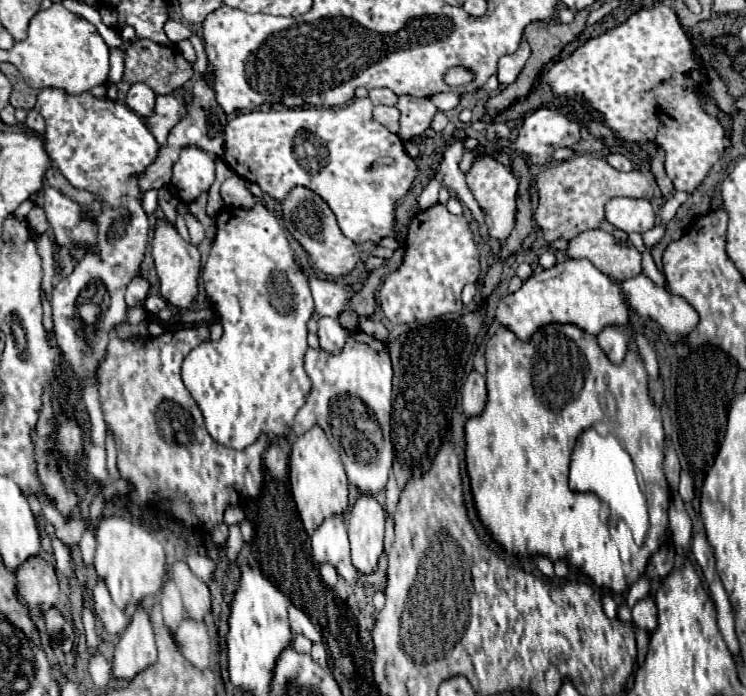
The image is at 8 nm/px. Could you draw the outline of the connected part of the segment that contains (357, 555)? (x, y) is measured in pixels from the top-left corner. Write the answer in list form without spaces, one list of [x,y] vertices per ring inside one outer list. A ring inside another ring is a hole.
[[[361,495],[349,513],[348,538],[353,565],[371,573],[383,553],[385,509],[373,495]]]

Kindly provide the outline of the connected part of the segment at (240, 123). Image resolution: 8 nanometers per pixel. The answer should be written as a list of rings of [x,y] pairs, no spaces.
[[[353,99],[339,109],[283,109],[283,111],[251,111],[233,117],[225,127],[225,153],[223,159],[245,181],[257,183],[267,195],[277,201],[287,197],[287,191],[295,185],[303,185],[321,195],[331,211],[337,215],[337,223],[345,237],[355,243],[377,241],[381,237],[393,237],[395,225],[395,201],[409,191],[417,165],[405,153],[399,135],[387,131],[373,119],[371,99]]]

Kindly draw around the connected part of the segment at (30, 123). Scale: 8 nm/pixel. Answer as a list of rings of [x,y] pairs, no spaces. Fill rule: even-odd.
[[[31,109],[31,111],[29,111],[25,125],[27,125],[33,133],[37,133],[37,135],[43,135],[43,133],[45,133],[45,121],[43,121],[43,117],[41,117],[41,113],[39,113],[37,109]]]

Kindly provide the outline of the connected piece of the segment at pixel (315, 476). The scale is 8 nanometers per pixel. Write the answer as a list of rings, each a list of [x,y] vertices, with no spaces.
[[[311,427],[305,435],[293,441],[291,463],[289,463],[289,481],[297,511],[305,525],[305,531],[311,535],[327,517],[341,515],[349,509],[349,481],[343,471],[339,453],[331,447],[329,439],[323,435],[321,427]]]

